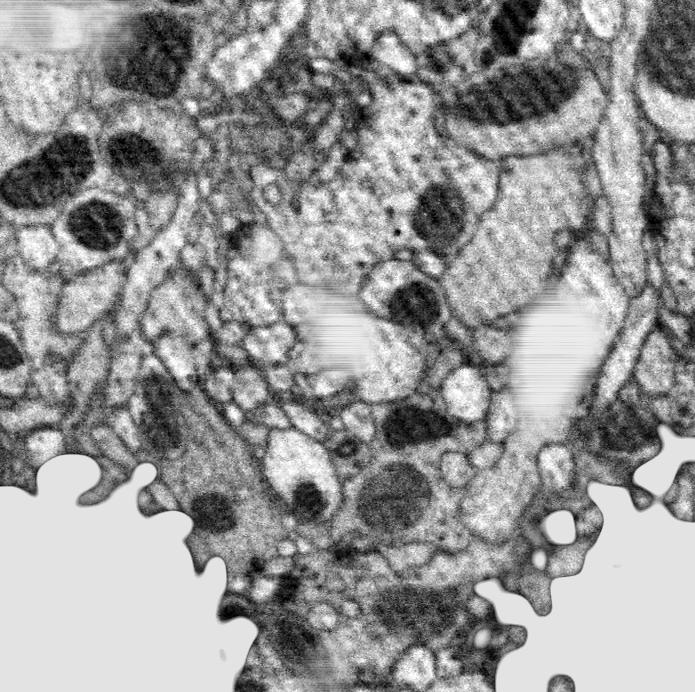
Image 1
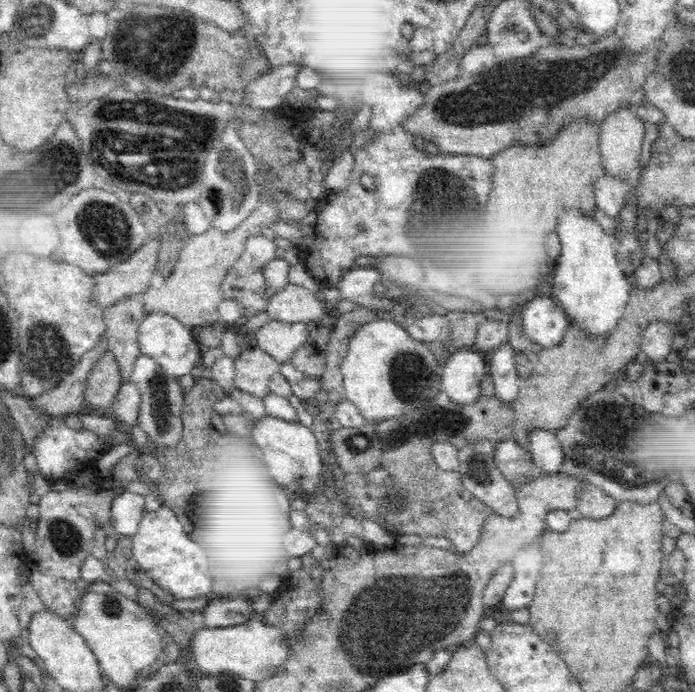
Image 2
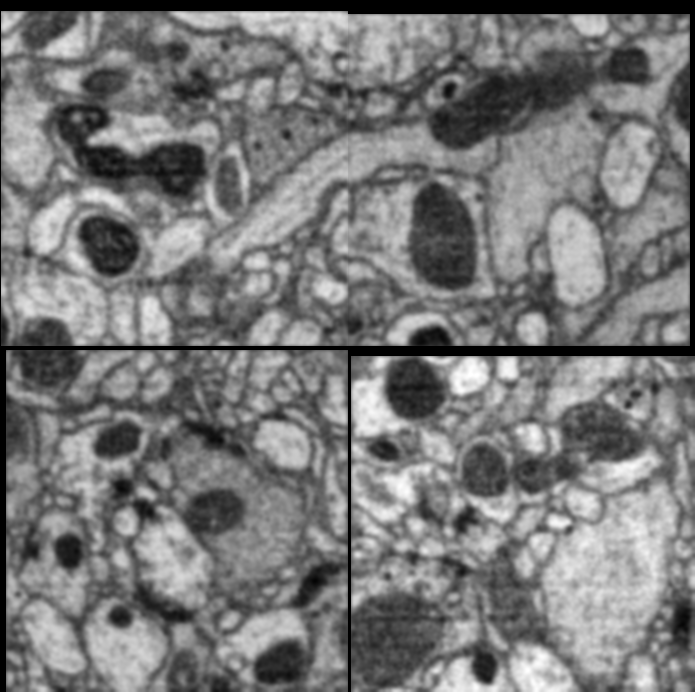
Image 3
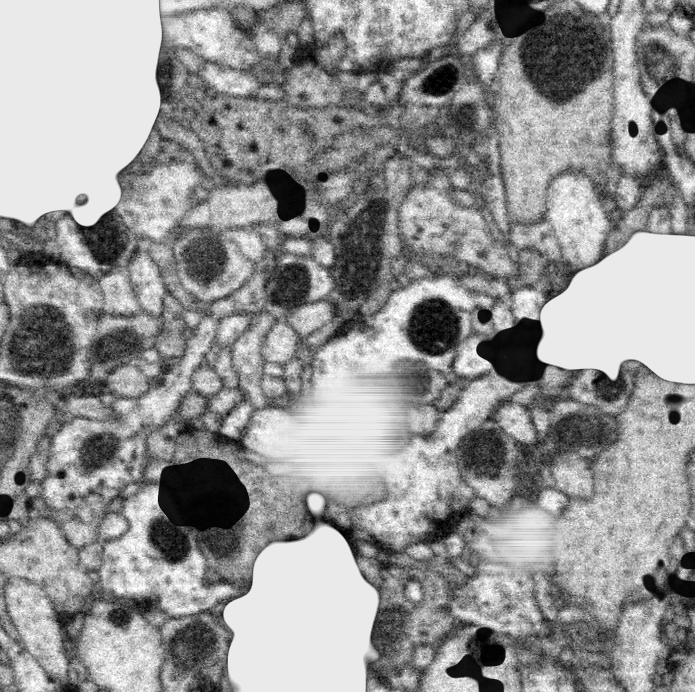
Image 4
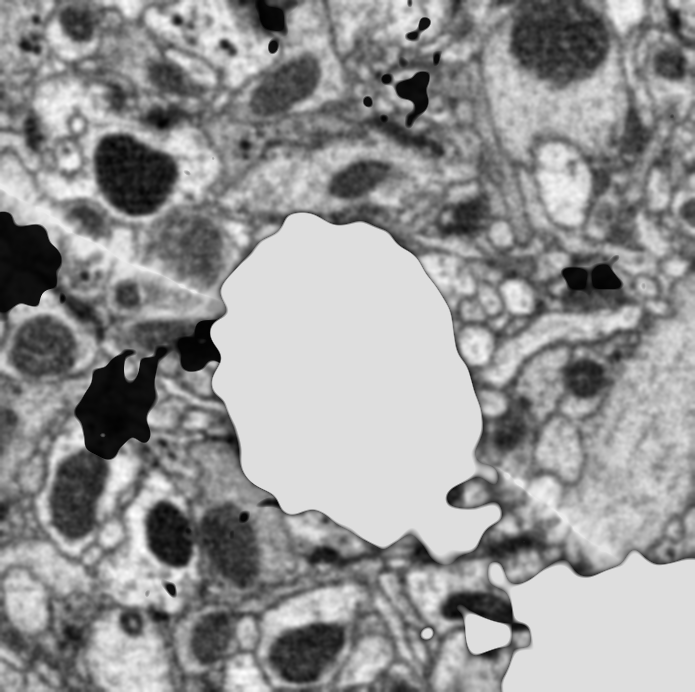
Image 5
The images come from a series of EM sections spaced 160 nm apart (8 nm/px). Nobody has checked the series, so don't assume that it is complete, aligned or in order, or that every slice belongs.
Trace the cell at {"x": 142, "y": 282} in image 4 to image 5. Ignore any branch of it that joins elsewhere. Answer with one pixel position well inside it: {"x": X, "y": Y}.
{"x": 122, "y": 239}

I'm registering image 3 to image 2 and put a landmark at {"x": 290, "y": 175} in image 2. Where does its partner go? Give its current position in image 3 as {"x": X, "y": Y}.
{"x": 291, "y": 185}

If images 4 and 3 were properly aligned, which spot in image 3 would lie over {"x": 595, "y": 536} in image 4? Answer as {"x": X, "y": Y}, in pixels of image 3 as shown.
{"x": 598, "y": 546}

